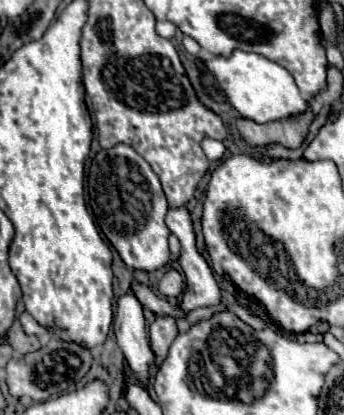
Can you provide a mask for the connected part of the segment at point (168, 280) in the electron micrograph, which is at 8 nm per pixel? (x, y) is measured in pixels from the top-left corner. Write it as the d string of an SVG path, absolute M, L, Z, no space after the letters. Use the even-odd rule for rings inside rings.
M167 270L159 282L159 292L163 292L165 296L181 294L183 292L183 276L177 270Z

